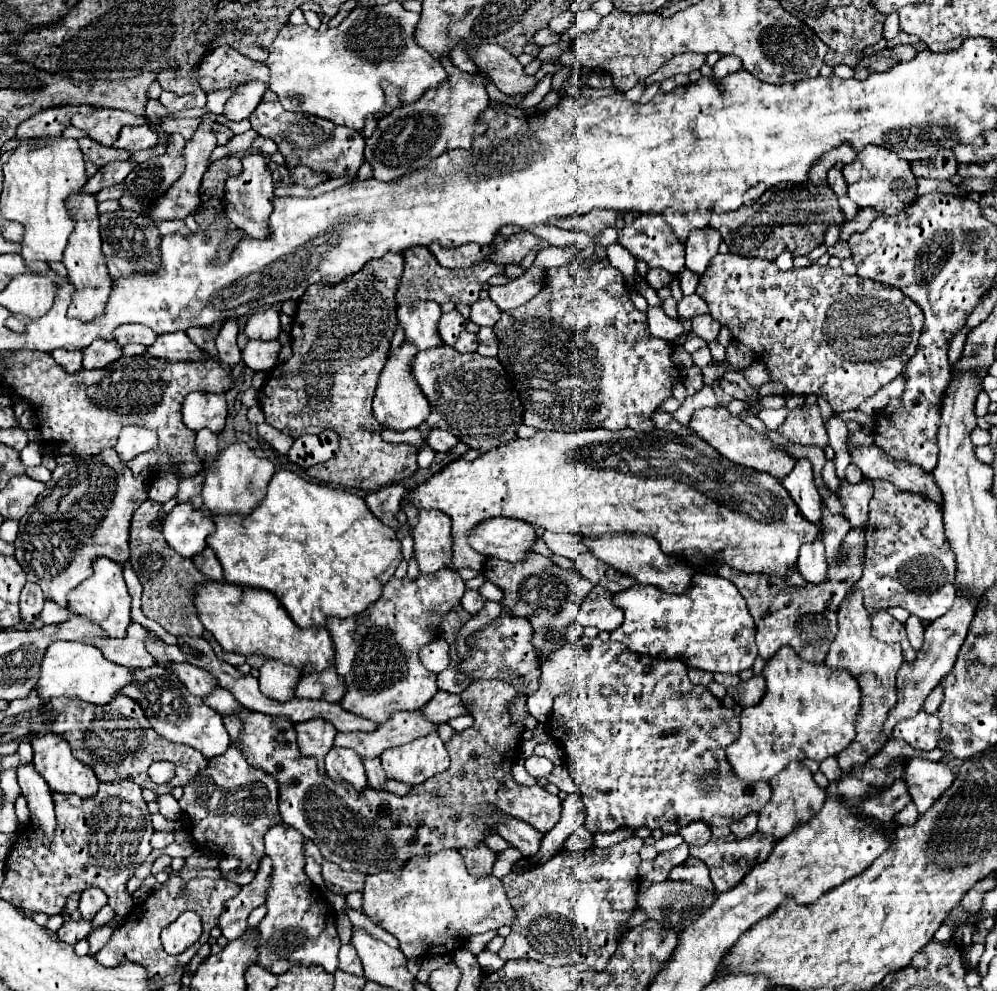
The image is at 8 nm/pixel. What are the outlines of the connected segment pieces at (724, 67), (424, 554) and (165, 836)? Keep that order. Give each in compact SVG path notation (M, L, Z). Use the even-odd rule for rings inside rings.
M722 57L716 65L714 65L714 79L722 79L730 73L736 73L742 69L742 61L738 57Z
M442 511L418 513L418 521L412 527L414 537L414 559L422 573L432 573L450 565L450 517Z
M156 831L156 833L152 835L152 847L154 847L154 849L164 849L164 847L168 847L172 841L174 841L174 833L160 833L160 831Z

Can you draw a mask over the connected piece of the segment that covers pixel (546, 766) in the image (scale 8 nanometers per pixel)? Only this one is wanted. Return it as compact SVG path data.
M530 755L528 759L526 759L526 771L532 775L532 777L548 777L550 773L552 773L552 769L554 769L554 765L552 765L552 761L550 759L546 759L546 757L538 757L538 755Z

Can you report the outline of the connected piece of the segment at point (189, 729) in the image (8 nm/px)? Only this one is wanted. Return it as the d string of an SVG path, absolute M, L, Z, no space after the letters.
M154 665L154 667L144 667L144 669L132 669L134 683L126 685L120 693L134 699L138 705L142 703L142 709L154 727L158 735L172 743L184 743L194 749L198 749L204 757L216 757L222 755L228 745L230 745L230 735L224 729L220 713L204 705L202 699L196 699L182 683L178 677L172 677L164 667Z

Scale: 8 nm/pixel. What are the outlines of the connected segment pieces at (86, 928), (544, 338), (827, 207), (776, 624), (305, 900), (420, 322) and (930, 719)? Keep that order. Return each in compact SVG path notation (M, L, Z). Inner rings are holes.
M69 919L64 925L58 929L58 937L64 943L76 945L80 939L85 939L92 930L92 924L84 919L78 921Z
M592 259L592 261L580 263L580 265L578 263L568 263L568 265L562 265L562 267L556 267L556 269L548 269L546 271L546 285L542 287L542 291L536 297L532 297L528 303L520 305L516 309L504 311L500 321L494 325L494 333L500 341L498 359L504 365L506 373L510 375L510 379L514 381L514 385L520 393L520 399L522 399L522 405L524 405L524 423L532 425L536 429L542 429L542 431L578 431L578 429L584 429L584 427L586 429L588 427L606 427L606 429L618 431L618 429L630 427L630 429L650 431L654 427L652 421L650 421L652 413L660 407L662 401L666 401L672 395L672 387L674 387L672 371L676 369L676 365L672 361L672 343L656 339L656 337L650 335L648 325L646 325L646 313L638 311L632 305L622 273L616 267L612 267L608 261ZM562 377L564 377L564 385L558 385L558 381Z
M842 143L842 147L836 147L834 151L828 151L828 155L822 155L822 159L818 159L818 163L814 163L814 167L810 167L808 181L802 185L796 185L798 203L790 209L768 209L766 203L754 203L752 205L756 209L754 215L756 215L756 219L760 219L760 225L748 227L750 233L742 235L742 239L744 239L742 251L746 251L746 257L760 257L760 259L776 261L776 257L784 251L792 253L794 257L800 257L800 255L808 255L816 245L820 245L824 229L830 223L838 223L838 225L842 223L842 217L838 217L840 215L838 213L838 197L830 191L830 187L824 189L826 173L834 163L852 163L854 159L856 159L856 151L854 151L854 147L850 147L850 143ZM780 225L792 225L796 229L776 229ZM750 247L752 247L752 251L750 251Z
M852 529L846 535L848 561L836 567L828 567L828 579L822 585L810 585L802 579L798 569L786 579L772 577L772 575L758 575L758 573L740 573L726 565L716 565L716 573L730 579L740 595L748 603L748 611L756 621L756 645L758 655L768 661L782 645L790 645L802 659L810 663L822 663L828 647L836 635L836 609L844 599L846 591L862 577L864 567L864 529ZM770 577L770 579L768 579Z
M278 823L264 835L266 855L272 859L272 881L266 895L268 913L258 925L260 947L256 963L276 975L294 965L320 965L328 973L338 969L340 939L334 927L334 911L314 891L312 881L304 873L302 841L304 837L286 823Z
M414 301L398 305L398 325L404 331L404 339L418 351L442 345L438 337L438 319L442 311L434 301Z
M920 711L916 717L900 721L894 727L892 737L904 739L914 749L932 751L938 745L938 729L940 729L938 717L936 715L930 715L926 711Z

